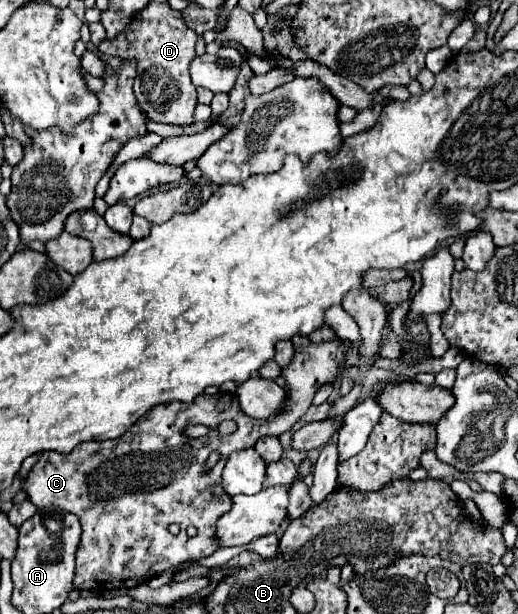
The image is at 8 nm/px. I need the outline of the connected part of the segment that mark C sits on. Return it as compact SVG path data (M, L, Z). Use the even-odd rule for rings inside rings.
M338 341L330 343L310 343L304 349L296 349L294 361L282 369L282 375L288 383L288 405L282 411L282 415L276 415L272 419L250 419L246 413L242 413L238 397L232 393L218 393L218 395L198 395L194 403L168 403L158 405L150 409L126 435L118 439L108 439L108 441L86 441L78 443L74 451L70 453L58 453L58 451L48 451L42 453L40 461L32 467L26 479L22 479L22 489L28 493L28 499L36 503L36 507L58 507L64 511L72 511L80 523L82 523L82 539L76 551L76 575L74 575L74 589L78 591L92 591L96 595L110 593L116 589L128 589L136 587L140 583L146 583L148 579L160 575L166 569L176 567L178 563L184 561L196 561L210 557L216 549L218 543L214 543L214 523L230 511L232 499L226 495L222 487L222 467L226 465L226 459L232 451L248 449L254 447L254 443L264 437L264 435L280 435L288 431L312 405L312 399L316 391L330 381L336 381L344 371L340 365L344 363L344 351L346 351L348 341L342 345ZM222 419L234 419L238 423L238 429L234 435L228 435L224 439L218 437L216 425ZM188 425L210 425L214 431L208 433L206 437L190 439L184 429ZM212 451L220 453L220 461L216 467L206 471L206 459ZM178 523L180 533L170 535L168 525ZM194 525L198 529L196 537L186 535L186 527Z

